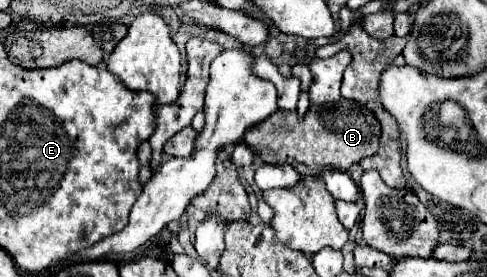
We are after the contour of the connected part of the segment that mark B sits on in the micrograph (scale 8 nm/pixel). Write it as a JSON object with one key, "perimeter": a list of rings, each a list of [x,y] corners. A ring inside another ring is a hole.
{"perimeter":[[[340,99],[334,105],[310,107],[304,119],[300,119],[296,111],[278,109],[276,115],[270,115],[264,123],[248,129],[244,141],[264,163],[292,165],[302,177],[308,177],[320,175],[324,167],[348,171],[354,163],[360,163],[360,159],[376,155],[380,123],[368,107],[350,99]]]}

